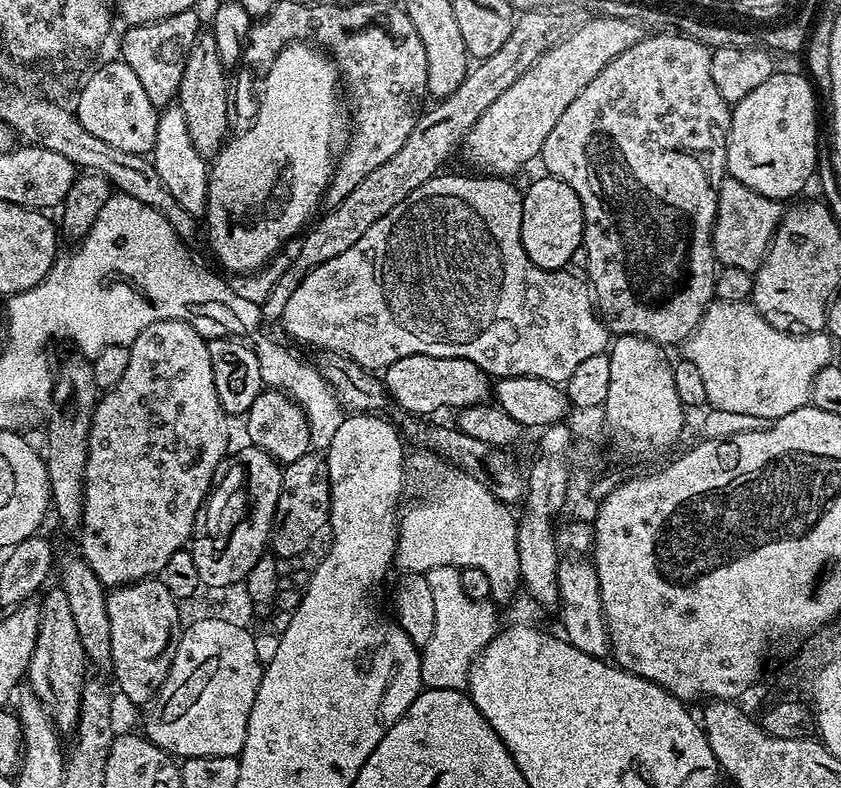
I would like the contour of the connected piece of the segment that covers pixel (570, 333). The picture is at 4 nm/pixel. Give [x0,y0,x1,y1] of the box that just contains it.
[282,174,610,385]

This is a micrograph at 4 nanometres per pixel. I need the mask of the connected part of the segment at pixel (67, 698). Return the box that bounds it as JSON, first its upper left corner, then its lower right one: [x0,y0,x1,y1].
[26,586,86,733]

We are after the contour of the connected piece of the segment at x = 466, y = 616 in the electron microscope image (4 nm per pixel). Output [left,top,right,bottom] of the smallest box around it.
[420,568,498,689]

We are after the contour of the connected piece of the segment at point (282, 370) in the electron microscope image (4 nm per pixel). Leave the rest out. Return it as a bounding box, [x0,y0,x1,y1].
[254,336,346,450]

